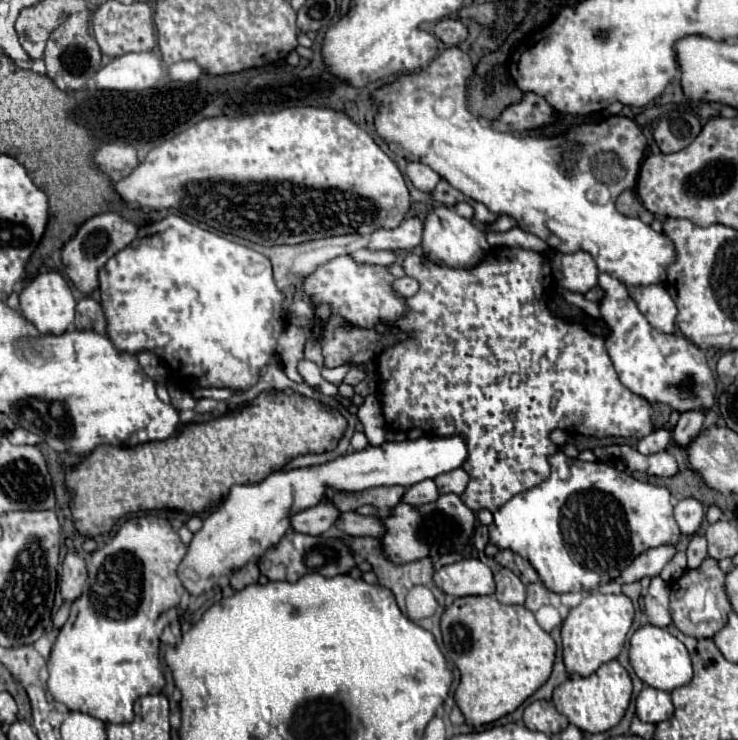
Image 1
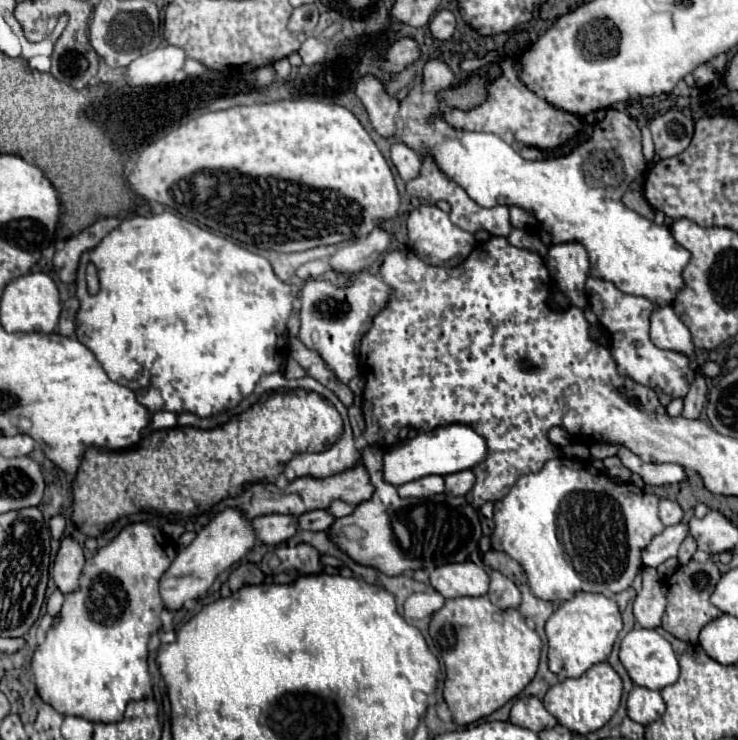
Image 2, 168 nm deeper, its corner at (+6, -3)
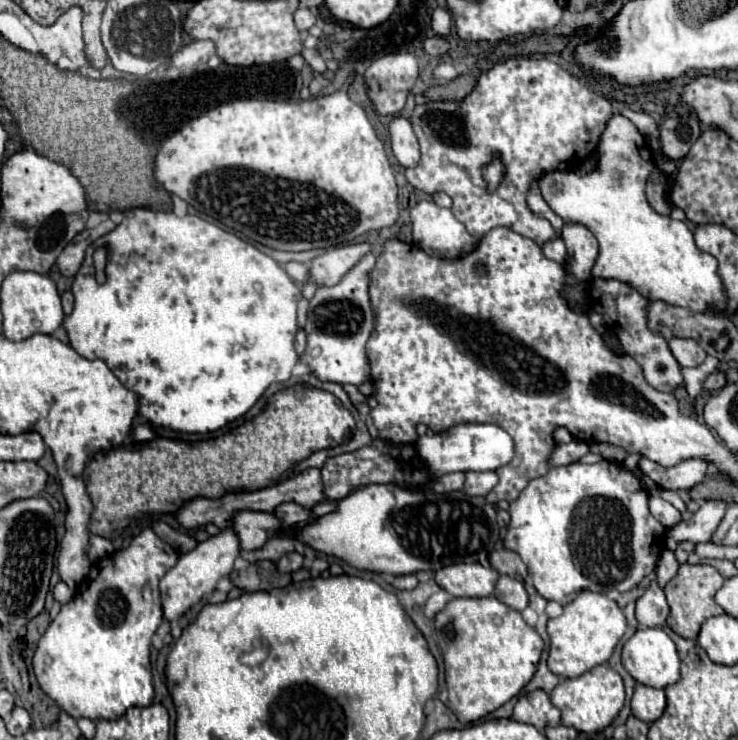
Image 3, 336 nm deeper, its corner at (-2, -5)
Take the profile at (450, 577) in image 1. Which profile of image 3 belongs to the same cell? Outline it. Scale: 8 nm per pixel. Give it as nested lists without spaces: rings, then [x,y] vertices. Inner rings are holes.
[[[456,563],[436,571],[436,583],[454,597],[488,597],[496,581],[498,573],[480,563]]]

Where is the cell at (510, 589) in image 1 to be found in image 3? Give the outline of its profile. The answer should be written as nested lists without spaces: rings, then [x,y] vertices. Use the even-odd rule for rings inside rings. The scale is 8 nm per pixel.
[[[500,575],[494,595],[498,601],[502,601],[504,605],[508,605],[516,611],[524,611],[528,605],[528,593],[526,593],[524,585],[518,579],[512,579],[508,575]]]

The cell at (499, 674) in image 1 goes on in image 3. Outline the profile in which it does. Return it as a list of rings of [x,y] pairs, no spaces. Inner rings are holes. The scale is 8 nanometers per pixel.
[[[494,595],[484,599],[450,599],[446,607],[436,613],[434,627],[444,657],[444,677],[448,687],[446,705],[460,723],[474,723],[516,697],[520,689],[534,677],[540,653],[544,649],[544,641],[540,639],[536,629],[530,627],[516,609],[506,607]]]

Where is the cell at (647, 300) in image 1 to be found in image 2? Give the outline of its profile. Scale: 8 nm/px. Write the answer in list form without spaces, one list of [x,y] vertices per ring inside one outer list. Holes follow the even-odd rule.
[[[670,305],[654,309],[654,313],[650,315],[650,339],[660,349],[686,353],[692,361],[692,367],[696,369],[694,345],[690,339],[690,331],[680,321],[680,317],[672,311]]]

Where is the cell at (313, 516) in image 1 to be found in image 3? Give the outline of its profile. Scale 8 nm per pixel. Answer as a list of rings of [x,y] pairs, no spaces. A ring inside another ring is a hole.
[[[238,511],[238,515],[234,515],[232,531],[238,537],[240,549],[252,551],[262,547],[268,537],[280,531],[280,521],[270,513]]]

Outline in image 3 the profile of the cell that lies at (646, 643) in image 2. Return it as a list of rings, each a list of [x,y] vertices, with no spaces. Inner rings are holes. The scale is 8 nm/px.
[[[660,627],[638,629],[624,643],[622,665],[638,683],[648,685],[648,687],[656,687],[656,689],[664,689],[666,685],[672,685],[680,679],[680,659],[676,653],[676,645]]]

